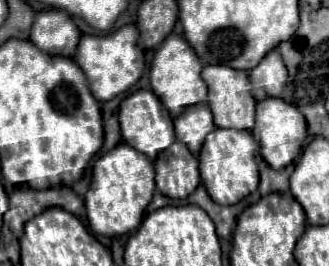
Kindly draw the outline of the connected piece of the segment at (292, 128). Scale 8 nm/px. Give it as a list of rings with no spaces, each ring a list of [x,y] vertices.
[[[266,98],[256,104],[255,125],[252,135],[256,136],[260,144],[260,154],[262,158],[274,168],[280,170],[296,160],[296,156],[302,150],[302,144],[306,140],[306,120],[300,114],[300,110],[282,98]]]

